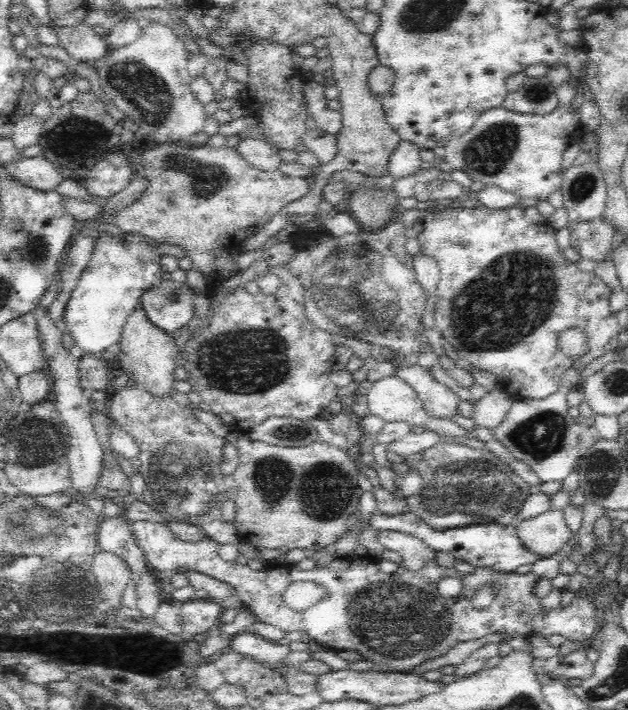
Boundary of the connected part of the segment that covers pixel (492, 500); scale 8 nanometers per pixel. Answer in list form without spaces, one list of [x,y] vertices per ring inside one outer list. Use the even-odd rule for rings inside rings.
[[[446,441],[395,458],[420,476],[422,490],[410,496],[394,495],[405,502],[410,513],[436,530],[492,523],[513,526],[530,494],[528,482],[487,448],[470,448]]]

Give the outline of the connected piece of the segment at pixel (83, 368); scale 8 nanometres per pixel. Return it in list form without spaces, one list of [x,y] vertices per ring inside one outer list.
[[[84,351],[82,356],[78,356],[76,366],[77,383],[82,389],[89,393],[93,390],[106,392],[107,388],[109,389],[108,394],[111,394],[113,388],[108,381],[108,371],[103,358],[98,359],[96,355]]]

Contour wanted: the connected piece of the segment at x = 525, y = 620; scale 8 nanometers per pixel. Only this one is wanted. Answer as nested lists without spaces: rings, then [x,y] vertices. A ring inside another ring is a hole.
[[[138,520],[131,523],[132,534],[136,543],[142,549],[146,557],[146,564],[155,568],[156,571],[169,569],[170,567],[192,567],[204,573],[218,578],[222,582],[229,584],[241,599],[241,604],[246,606],[248,612],[258,622],[275,626],[285,633],[292,631],[305,632],[312,641],[318,641],[322,648],[329,650],[353,650],[368,664],[366,673],[387,674],[387,673],[408,673],[412,672],[416,666],[430,662],[444,654],[457,644],[486,638],[488,634],[505,633],[508,637],[529,637],[543,636],[546,638],[550,634],[561,634],[567,641],[581,641],[588,643],[594,638],[593,633],[600,629],[594,614],[592,596],[587,598],[575,598],[572,602],[562,608],[558,607],[551,612],[545,613],[541,610],[540,598],[532,593],[534,582],[537,577],[533,574],[517,574],[515,572],[494,572],[490,569],[476,569],[474,573],[460,573],[455,568],[444,568],[434,564],[428,564],[424,568],[415,572],[399,567],[393,574],[386,574],[378,567],[378,560],[368,557],[351,554],[350,556],[335,557],[327,566],[311,570],[300,570],[293,565],[266,565],[264,569],[252,570],[248,565],[240,564],[235,560],[226,560],[218,553],[218,543],[210,538],[196,542],[186,541],[174,534],[167,523],[157,523],[148,520]],[[442,578],[460,578],[462,591],[458,596],[446,598],[438,591],[438,584]],[[310,581],[323,590],[323,595],[310,603],[302,610],[286,602],[283,597],[285,588],[291,582]],[[489,588],[491,599],[486,610],[476,607],[476,596],[480,590]]]

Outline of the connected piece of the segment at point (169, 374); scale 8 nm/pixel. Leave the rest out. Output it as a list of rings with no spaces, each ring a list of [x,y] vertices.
[[[138,306],[130,314],[122,330],[119,340],[120,353],[116,357],[124,371],[130,372],[131,379],[138,387],[142,387],[154,398],[170,398],[176,390],[176,376],[174,370],[181,364],[179,361],[179,347],[173,334],[158,330],[144,314],[143,308]]]

